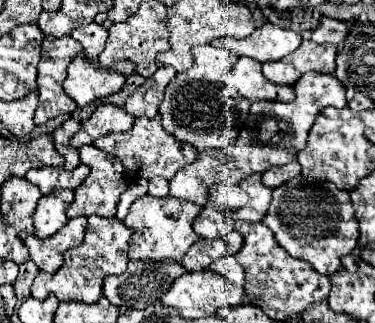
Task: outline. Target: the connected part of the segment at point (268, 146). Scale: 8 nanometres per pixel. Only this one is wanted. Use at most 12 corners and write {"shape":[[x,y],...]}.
{"shape":[[306,73],[290,103],[258,101],[228,153],[200,153],[170,179],[198,205],[296,159],[324,107],[346,107],[334,75]]}

